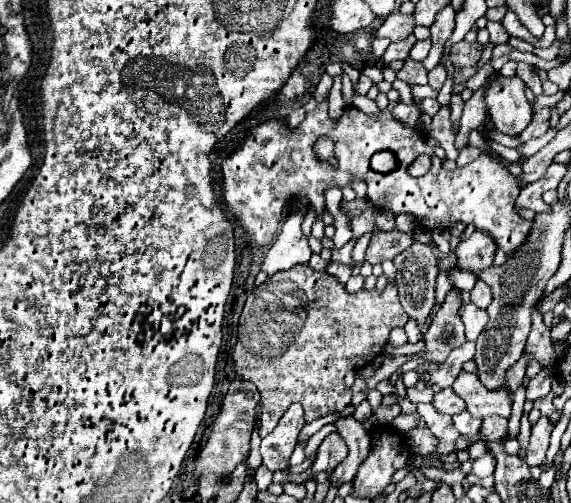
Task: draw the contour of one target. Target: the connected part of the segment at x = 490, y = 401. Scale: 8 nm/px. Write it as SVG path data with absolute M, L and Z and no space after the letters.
M462 371L458 375L458 379L454 381L452 389L466 401L466 409L468 409L468 413L472 413L472 417L486 419L490 415L500 415L500 417L510 419L512 399L510 399L508 387L488 391L480 383L476 373Z

